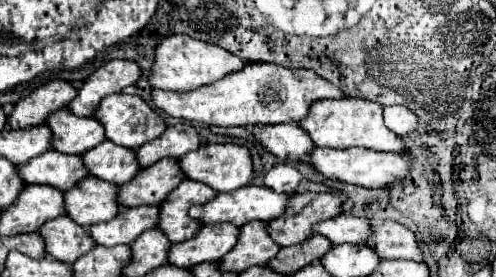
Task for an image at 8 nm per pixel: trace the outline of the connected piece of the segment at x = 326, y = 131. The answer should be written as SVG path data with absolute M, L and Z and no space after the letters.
M342 98L342 100L318 100L310 106L308 116L298 122L320 148L352 148L362 146L370 150L390 150L402 152L406 148L406 140L394 134L384 124L384 106L378 102L362 100L362 98Z

